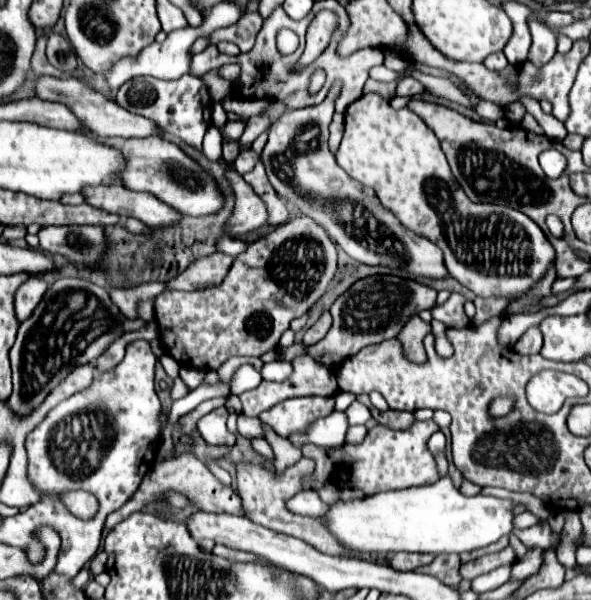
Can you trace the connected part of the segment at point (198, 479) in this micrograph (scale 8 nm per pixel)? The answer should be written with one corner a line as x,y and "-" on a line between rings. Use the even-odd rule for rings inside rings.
182,452
178,456
174,456
168,462
160,462
156,466
152,466
152,470
144,476
144,482
140,484
140,490
136,490
136,494
120,508
114,510
112,514
108,514
106,526
114,528
118,522
122,522
124,518
128,518
134,512
146,510
146,506
154,504
154,502
166,502
166,492
178,492
184,498
188,498
188,502
198,508
198,510
208,510
208,512
230,512
230,514
238,514
244,516
242,506
240,506
240,498
236,496
236,492
230,486
224,486
218,478
214,478
210,474
210,470
192,454
192,452

